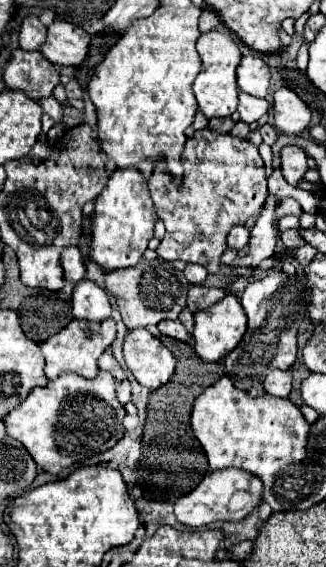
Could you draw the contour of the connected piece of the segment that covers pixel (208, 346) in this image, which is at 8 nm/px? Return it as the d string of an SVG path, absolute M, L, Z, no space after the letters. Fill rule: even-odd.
M228 293L222 301L194 313L194 331L192 331L194 349L202 361L208 363L222 361L240 343L244 333L246 333L246 313L232 293Z

